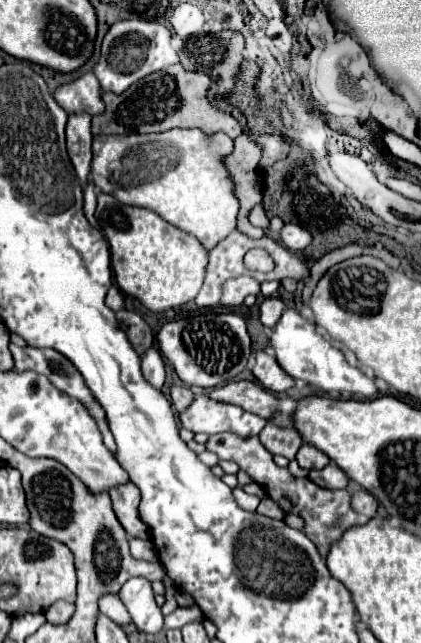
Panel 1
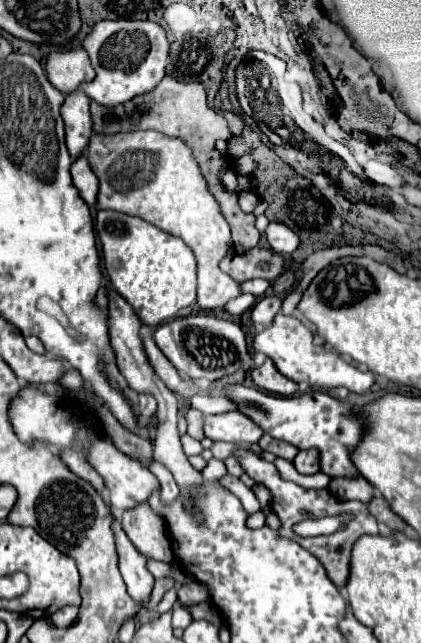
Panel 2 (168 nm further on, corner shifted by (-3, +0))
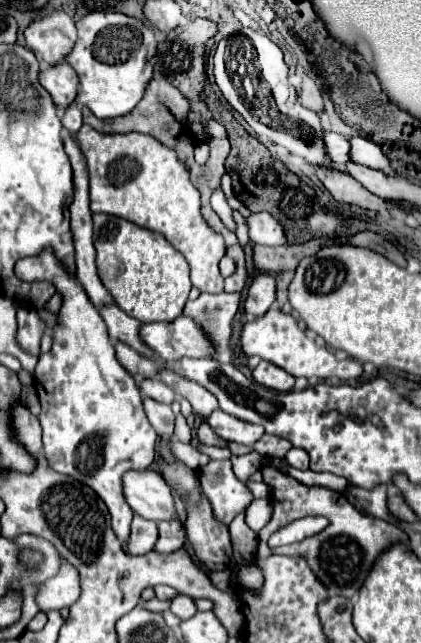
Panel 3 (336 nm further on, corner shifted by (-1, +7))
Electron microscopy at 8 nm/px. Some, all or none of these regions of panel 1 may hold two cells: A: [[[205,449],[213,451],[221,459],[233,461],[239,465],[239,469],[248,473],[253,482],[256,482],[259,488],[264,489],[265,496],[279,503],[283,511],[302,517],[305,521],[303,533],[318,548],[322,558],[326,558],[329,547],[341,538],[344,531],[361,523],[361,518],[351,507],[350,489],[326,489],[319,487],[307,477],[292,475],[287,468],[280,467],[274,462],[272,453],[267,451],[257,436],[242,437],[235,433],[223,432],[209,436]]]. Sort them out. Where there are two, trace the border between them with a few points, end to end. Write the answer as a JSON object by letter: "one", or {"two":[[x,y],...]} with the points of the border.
{"A":"one"}

